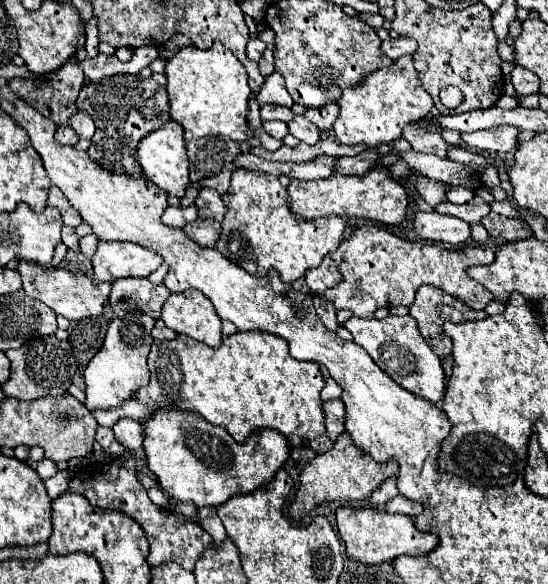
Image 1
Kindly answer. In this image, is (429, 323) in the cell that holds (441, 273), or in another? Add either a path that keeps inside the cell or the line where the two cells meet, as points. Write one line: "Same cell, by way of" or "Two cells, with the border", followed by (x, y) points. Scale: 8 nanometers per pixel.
Two cells, with the border (409, 307), (414, 303), (416, 292), (420, 286), (432, 285), (447, 292), (449, 295), (458, 297), (474, 310), (484, 310)

